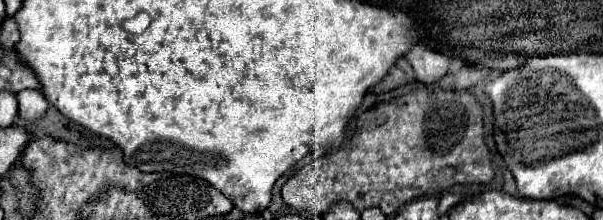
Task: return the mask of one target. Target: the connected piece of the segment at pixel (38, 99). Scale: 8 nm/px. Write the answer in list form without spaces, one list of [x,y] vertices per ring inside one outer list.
[[[20,91],[16,95],[18,99],[18,115],[26,121],[26,123],[36,123],[40,121],[46,111],[48,111],[48,101],[44,99],[44,95],[40,91]]]

